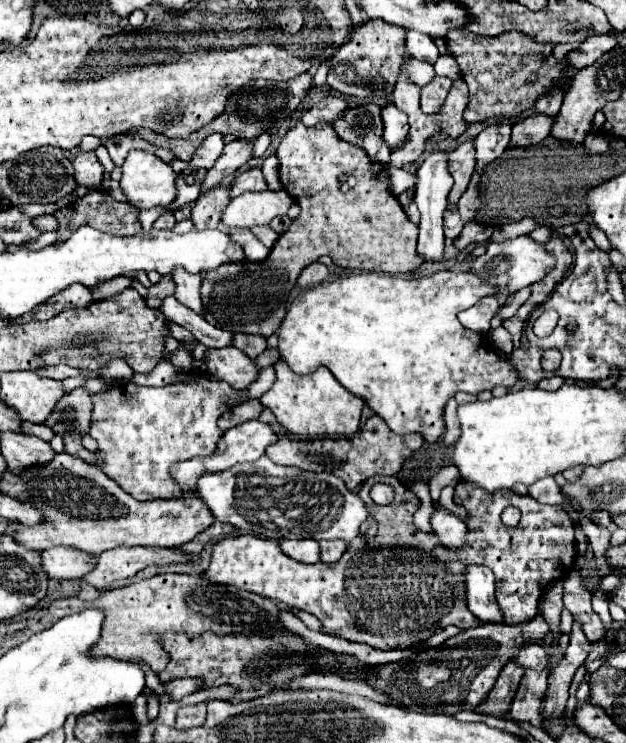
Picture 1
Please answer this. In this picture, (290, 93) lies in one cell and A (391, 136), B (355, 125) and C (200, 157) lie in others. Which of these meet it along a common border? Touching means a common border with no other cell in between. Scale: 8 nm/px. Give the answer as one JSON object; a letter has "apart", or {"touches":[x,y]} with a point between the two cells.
{"A":"apart","B":"apart","C":{"touches":[202,141]}}

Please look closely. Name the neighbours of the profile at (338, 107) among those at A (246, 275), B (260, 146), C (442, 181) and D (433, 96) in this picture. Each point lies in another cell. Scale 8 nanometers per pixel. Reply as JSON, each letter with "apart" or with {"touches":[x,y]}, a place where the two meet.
{"A":{"touches":[313,125]},"B":"apart","C":"apart","D":"apart"}

